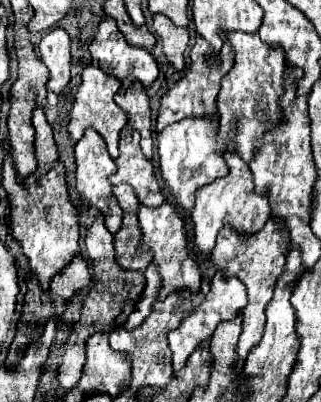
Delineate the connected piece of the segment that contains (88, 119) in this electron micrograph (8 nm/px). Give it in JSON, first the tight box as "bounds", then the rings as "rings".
{"bounds":[67,66,127,160],"rings":[[[87,66],[83,70],[83,76],[81,76],[81,84],[77,88],[77,94],[75,94],[75,102],[73,102],[73,108],[71,108],[71,114],[69,114],[69,124],[67,124],[67,130],[69,130],[69,136],[71,136],[71,142],[79,142],[81,136],[83,136],[83,130],[85,128],[95,128],[107,148],[109,148],[109,154],[113,160],[117,160],[119,156],[119,132],[123,130],[123,126],[127,124],[127,116],[125,112],[115,104],[113,96],[117,94],[117,90],[121,88],[121,82],[115,78],[115,76],[109,76],[105,74],[101,68],[97,66]]]}

